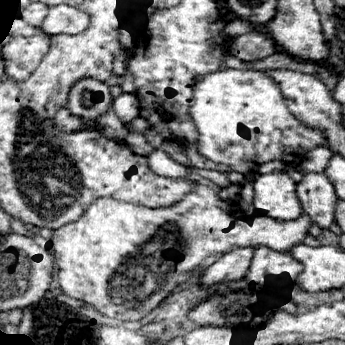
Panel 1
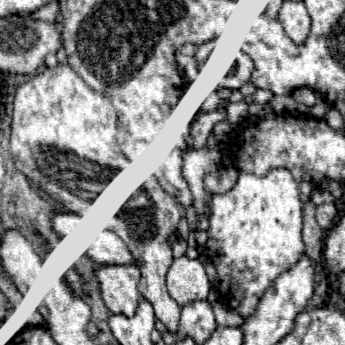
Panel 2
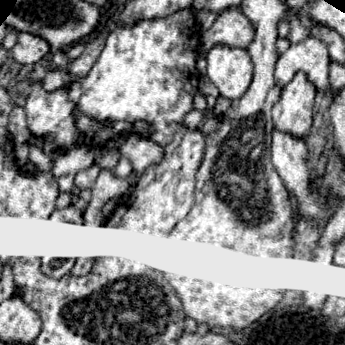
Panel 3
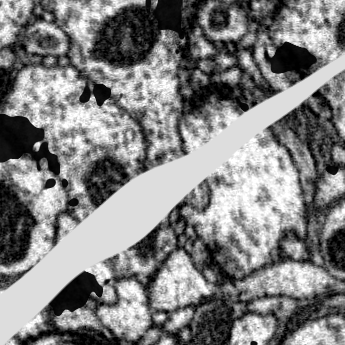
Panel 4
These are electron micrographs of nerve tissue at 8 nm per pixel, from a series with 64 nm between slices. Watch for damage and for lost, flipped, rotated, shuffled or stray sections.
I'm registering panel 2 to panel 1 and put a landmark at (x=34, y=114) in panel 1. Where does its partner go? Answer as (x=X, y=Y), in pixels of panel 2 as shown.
(x=181, y=15)

